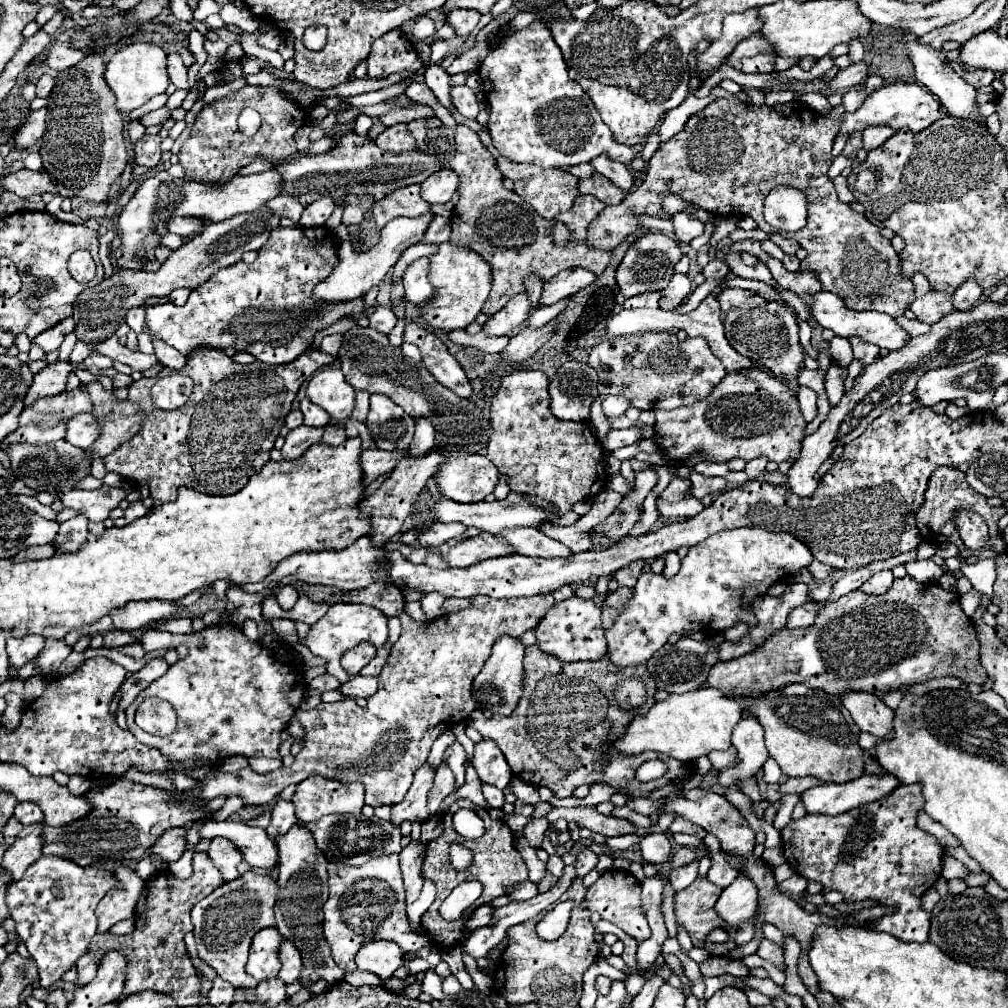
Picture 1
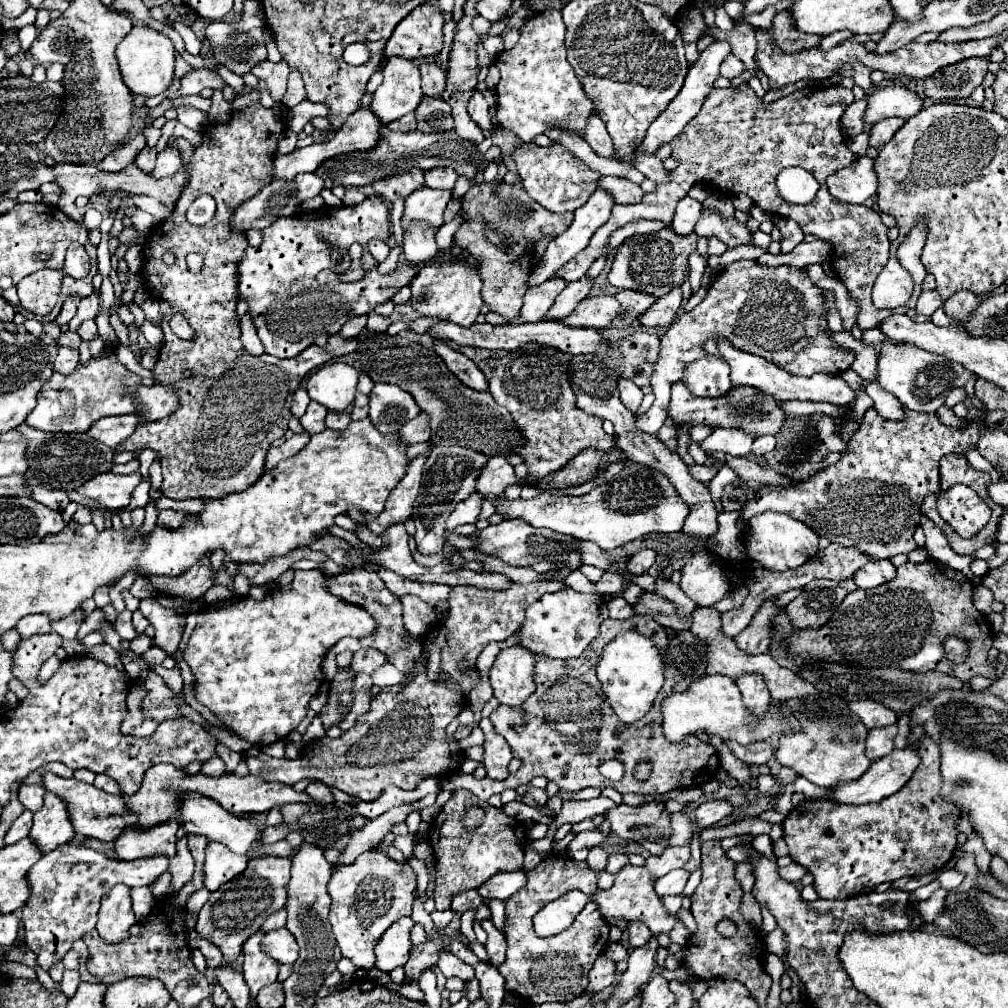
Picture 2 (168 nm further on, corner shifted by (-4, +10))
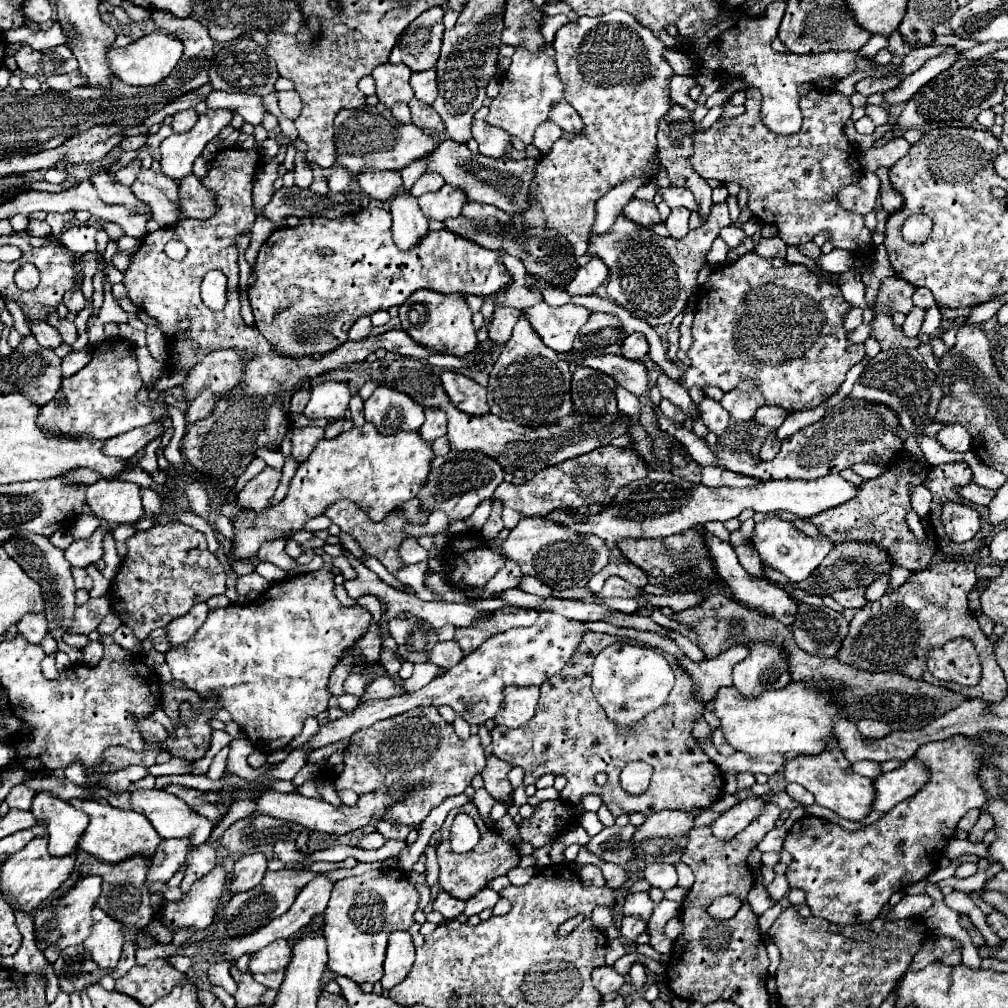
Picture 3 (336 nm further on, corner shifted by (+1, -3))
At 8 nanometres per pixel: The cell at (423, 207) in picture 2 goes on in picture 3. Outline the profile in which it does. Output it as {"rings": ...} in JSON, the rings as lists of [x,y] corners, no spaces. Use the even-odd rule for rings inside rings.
{"rings":[[[444,184],[438,192],[424,194],[418,200],[424,216],[434,220],[446,220],[460,214],[462,206],[468,202],[468,196],[464,196],[464,190]]]}

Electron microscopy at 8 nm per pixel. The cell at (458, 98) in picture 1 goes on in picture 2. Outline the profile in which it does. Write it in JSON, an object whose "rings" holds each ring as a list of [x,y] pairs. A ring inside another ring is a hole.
{"rings":[[[479,89],[473,91],[471,99],[469,99],[469,115],[471,119],[483,129],[483,131],[491,131],[493,129],[493,123],[491,123],[491,117],[489,117],[489,103],[485,101],[483,93]]]}

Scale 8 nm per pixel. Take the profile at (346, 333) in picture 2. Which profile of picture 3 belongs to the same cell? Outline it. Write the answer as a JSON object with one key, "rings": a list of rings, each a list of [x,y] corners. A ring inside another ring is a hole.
{"rings":[[[362,316],[362,318],[350,328],[348,338],[350,338],[350,340],[362,340],[362,338],[368,338],[368,336],[370,336],[370,330],[372,330],[370,316]]]}

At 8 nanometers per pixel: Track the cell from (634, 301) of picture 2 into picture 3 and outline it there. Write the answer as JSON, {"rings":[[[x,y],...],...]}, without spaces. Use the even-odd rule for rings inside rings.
{"rings":[[[592,312],[588,322],[584,324],[584,328],[580,328],[580,334],[594,334],[602,328],[620,328],[620,320],[612,314],[604,314],[604,312]]]}

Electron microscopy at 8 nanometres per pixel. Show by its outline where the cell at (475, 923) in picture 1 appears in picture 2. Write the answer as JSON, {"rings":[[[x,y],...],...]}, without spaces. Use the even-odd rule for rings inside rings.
{"rings":[[[465,891],[465,893],[457,895],[457,899],[453,899],[451,909],[453,909],[453,913],[463,915],[469,909],[475,909],[477,911],[481,907],[481,903],[483,903],[483,899],[481,899],[481,895],[477,891]]]}

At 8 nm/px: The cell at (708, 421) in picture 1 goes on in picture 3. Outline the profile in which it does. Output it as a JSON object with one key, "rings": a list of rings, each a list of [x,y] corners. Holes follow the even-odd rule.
{"rings":[[[664,372],[658,376],[658,386],[662,392],[662,398],[668,398],[670,402],[674,402],[678,408],[684,410],[684,414],[688,414],[690,418],[698,418],[698,410],[694,410],[692,398],[688,394],[688,390],[684,386],[680,386],[678,382],[674,382],[672,378],[668,378]]]}

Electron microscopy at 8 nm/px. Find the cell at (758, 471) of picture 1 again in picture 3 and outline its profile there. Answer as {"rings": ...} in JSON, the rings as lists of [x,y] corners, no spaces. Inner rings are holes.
{"rings":[[[768,434],[764,444],[762,444],[762,450],[760,450],[760,458],[762,460],[772,460],[780,450],[780,440],[776,438],[776,434]]]}

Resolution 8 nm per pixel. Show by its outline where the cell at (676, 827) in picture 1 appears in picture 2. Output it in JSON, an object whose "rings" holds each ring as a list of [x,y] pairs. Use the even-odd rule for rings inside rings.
{"rings":[[[705,801],[705,803],[697,805],[693,819],[695,819],[699,829],[707,829],[707,827],[719,823],[731,811],[733,811],[733,807],[727,801]]]}

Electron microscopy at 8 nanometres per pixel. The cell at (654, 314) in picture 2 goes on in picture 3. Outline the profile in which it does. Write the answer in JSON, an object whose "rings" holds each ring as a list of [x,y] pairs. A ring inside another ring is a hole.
{"rings":[[[640,332],[630,334],[630,336],[624,340],[624,344],[622,344],[622,348],[620,348],[620,354],[622,354],[624,358],[628,358],[628,360],[642,360],[642,358],[648,354],[648,342],[646,342],[644,334],[640,334]]]}

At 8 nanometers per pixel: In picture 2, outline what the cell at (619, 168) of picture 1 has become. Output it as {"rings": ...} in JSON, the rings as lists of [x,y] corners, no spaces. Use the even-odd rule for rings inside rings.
{"rings":[[[593,115],[593,119],[589,119],[589,127],[585,129],[585,141],[591,145],[591,149],[607,159],[617,159],[617,151],[611,143],[611,137],[605,129],[605,123]]]}

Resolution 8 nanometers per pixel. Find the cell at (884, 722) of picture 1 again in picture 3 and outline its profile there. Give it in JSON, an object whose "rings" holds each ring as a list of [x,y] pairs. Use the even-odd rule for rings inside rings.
{"rings":[[[858,720],[856,726],[858,726],[862,738],[866,738],[866,740],[878,740],[878,738],[884,738],[890,734],[888,724],[880,722],[880,720]]]}

